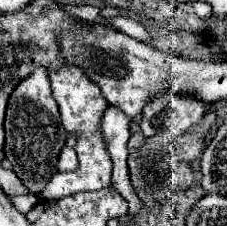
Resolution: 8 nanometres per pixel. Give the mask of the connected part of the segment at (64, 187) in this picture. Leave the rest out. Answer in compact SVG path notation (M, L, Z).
M69 66L69 68L49 72L49 80L51 80L51 88L53 88L53 98L59 104L63 128L67 132L79 136L79 142L75 146L75 152L79 156L79 168L73 170L73 172L57 172L51 178L51 182L43 188L41 198L59 200L59 198L65 198L65 196L73 196L77 192L101 190L101 188L111 186L112 162L109 158L109 152L105 148L101 130L99 130L103 110L109 104L105 104L105 98L101 94L101 90L89 78L85 80L83 72L77 66Z

